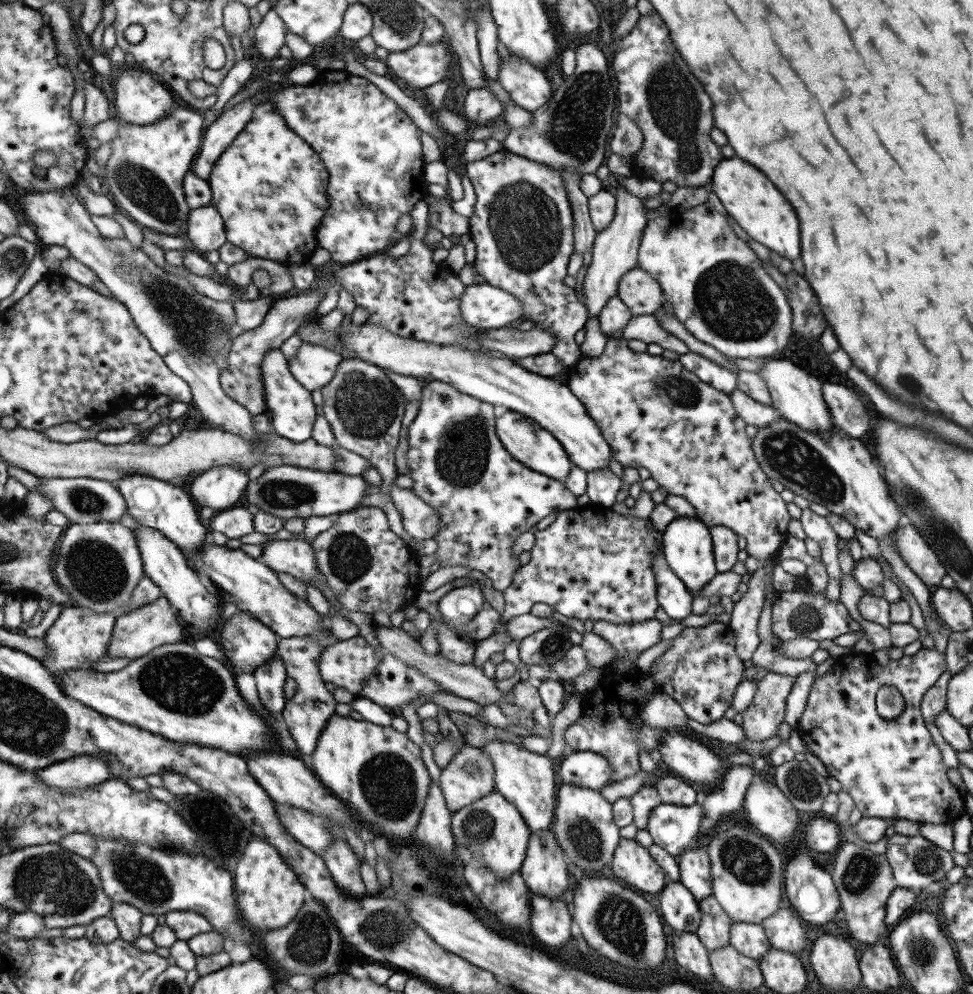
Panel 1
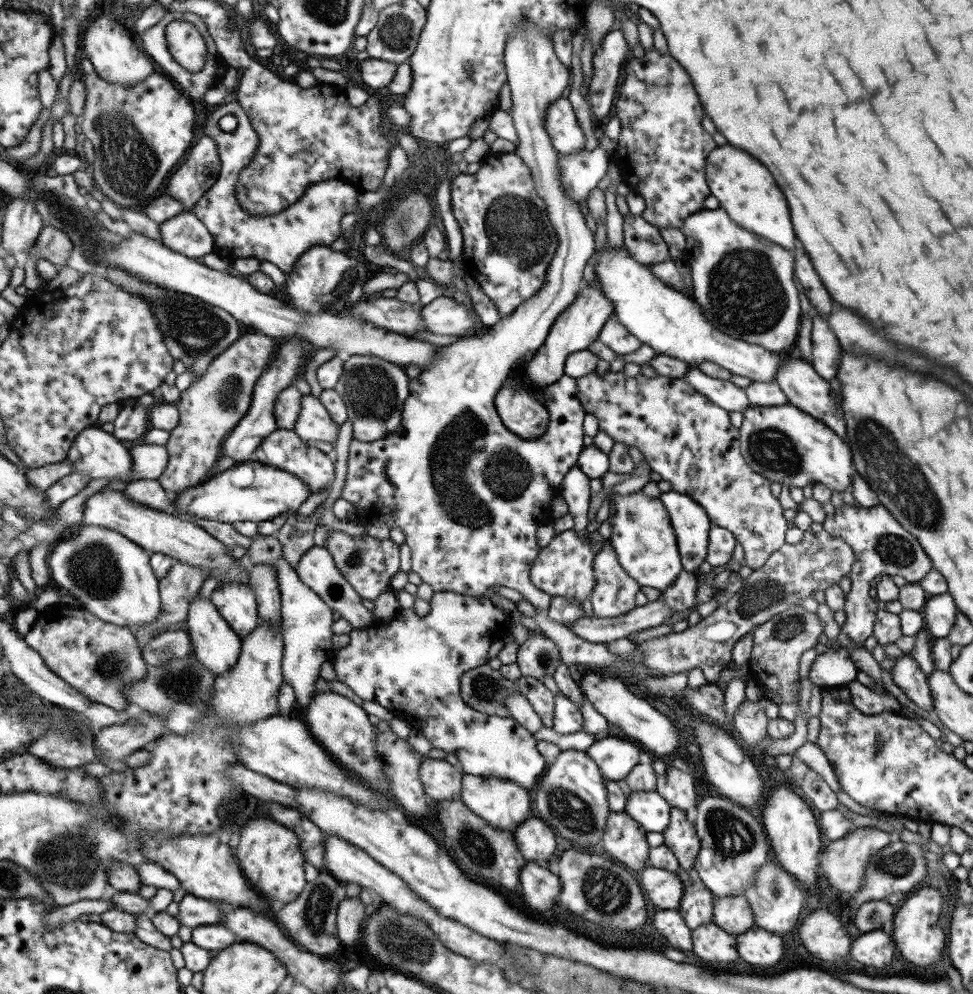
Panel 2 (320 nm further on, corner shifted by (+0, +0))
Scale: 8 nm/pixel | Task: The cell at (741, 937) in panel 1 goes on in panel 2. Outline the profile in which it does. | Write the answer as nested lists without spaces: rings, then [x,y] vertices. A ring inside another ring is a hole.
[[[744,895],[714,897],[712,922],[735,936],[754,924],[752,912]]]

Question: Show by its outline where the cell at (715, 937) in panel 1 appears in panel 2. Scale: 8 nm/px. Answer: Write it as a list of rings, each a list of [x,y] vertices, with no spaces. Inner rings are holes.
[[[679,867],[674,872],[683,885],[683,892],[677,908],[687,928],[694,929],[697,925],[712,922],[712,892],[703,886],[694,867]]]

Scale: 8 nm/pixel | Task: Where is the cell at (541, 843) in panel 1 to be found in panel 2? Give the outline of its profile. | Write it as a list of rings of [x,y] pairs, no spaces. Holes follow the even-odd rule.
[[[527,817],[511,833],[525,861],[547,862],[555,850],[554,832],[540,818]]]

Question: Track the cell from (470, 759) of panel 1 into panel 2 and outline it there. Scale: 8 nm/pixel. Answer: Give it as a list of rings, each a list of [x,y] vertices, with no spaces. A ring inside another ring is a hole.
[[[425,756],[420,762],[418,777],[424,792],[433,802],[451,800],[460,795],[459,765],[451,765],[444,760],[435,760]]]

